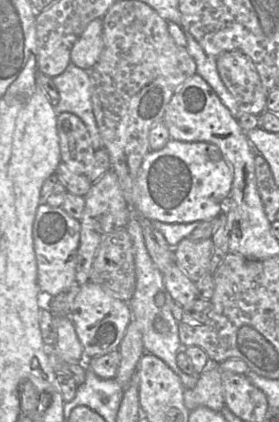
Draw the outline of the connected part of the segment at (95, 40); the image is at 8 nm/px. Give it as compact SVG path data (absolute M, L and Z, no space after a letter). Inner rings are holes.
M101 20L89 23L71 49L71 64L89 71L97 63L103 48L102 29Z

